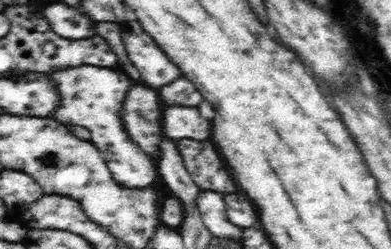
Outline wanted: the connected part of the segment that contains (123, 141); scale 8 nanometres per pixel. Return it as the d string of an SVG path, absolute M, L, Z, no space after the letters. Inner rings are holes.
M82 65L48 73L48 77L54 79L56 83L58 95L62 95L60 107L50 117L64 125L78 125L88 129L94 137L93 144L100 151L104 151L104 159L108 161L112 177L120 185L133 190L150 188L159 171L156 171L156 165L152 163L152 159L130 139L120 117L122 103L126 99L128 89L132 87L132 81L128 79L127 73L124 75L118 69L116 71L112 69Z

